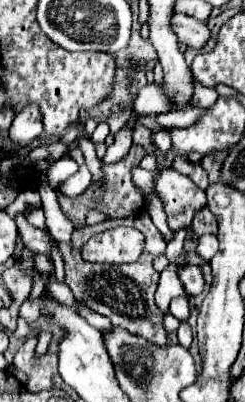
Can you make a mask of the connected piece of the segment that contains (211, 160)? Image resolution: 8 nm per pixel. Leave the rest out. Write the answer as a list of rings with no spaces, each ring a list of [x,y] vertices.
[[[227,149],[227,151],[225,152],[217,151],[215,153],[212,153],[211,155],[208,155],[202,158],[201,164],[202,164],[202,167],[208,173],[209,185],[214,184],[220,180],[221,165],[225,160],[225,157],[227,157],[228,152],[229,152],[229,149]]]

